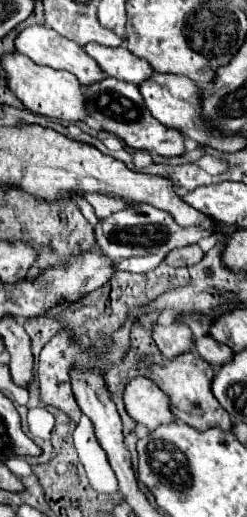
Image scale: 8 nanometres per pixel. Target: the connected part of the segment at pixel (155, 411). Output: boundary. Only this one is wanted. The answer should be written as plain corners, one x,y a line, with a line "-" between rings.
136,377
126,383
124,407
136,423
144,423
150,431
162,423
176,421
170,411
168,397
156,385
152,385
148,377

